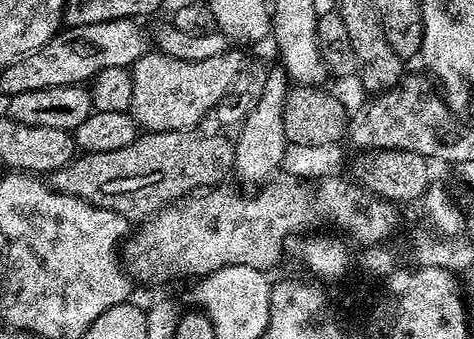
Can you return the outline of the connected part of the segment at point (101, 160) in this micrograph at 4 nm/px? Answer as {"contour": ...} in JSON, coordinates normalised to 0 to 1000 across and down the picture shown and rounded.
{"contour":[[[517,192],[515,209],[500,224],[494,248],[477,283],[428,354],[397,383],[361,383],[359,389],[304,389],[266,437],[249,437],[241,448],[171,451],[122,496],[105,516],[105,546],[112,560],[146,572],[158,584],[181,590],[200,608],[238,619],[268,643],[272,658],[293,661],[331,631],[350,608],[361,608],[395,584],[407,566],[428,563],[432,555],[454,552],[473,525],[473,510],[487,504],[498,484],[498,428],[502,401],[511,389],[511,366],[523,333],[544,307],[565,233],[559,198]]]}

